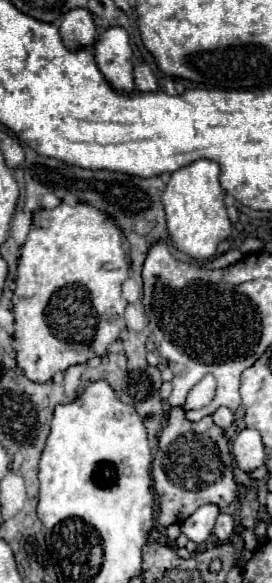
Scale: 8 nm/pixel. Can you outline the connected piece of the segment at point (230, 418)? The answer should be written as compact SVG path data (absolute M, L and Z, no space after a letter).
M218 408L214 414L212 414L214 422L220 426L220 428L228 428L232 422L234 422L234 414L228 410L228 408Z

